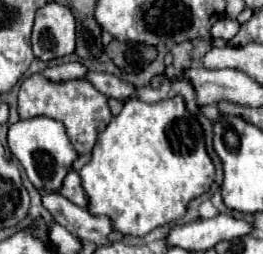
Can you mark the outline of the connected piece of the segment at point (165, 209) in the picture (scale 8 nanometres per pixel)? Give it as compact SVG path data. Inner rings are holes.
M127 99L119 115L99 133L91 161L79 171L91 215L105 215L123 235L143 237L155 227L173 223L185 215L185 205L209 191L215 167L205 151L203 129L187 113L183 99L145 103Z

